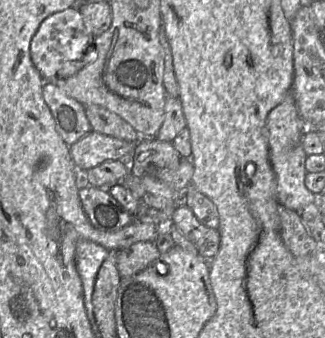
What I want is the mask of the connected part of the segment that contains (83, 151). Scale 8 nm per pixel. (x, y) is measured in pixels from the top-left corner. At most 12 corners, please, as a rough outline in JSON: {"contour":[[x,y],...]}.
{"contour":[[92,130],[71,145],[78,170],[129,160],[134,143]]}

